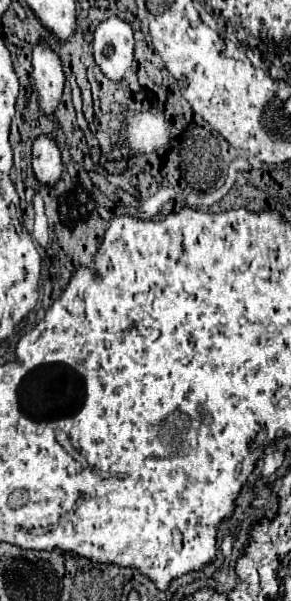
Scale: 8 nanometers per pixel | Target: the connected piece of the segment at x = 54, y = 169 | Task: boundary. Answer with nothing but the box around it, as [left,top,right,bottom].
[33,135,61,187]

